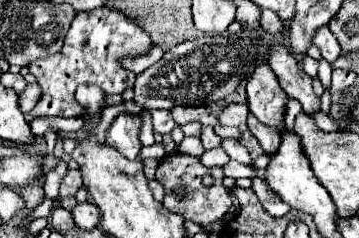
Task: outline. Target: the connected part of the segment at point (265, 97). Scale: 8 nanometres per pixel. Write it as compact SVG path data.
M266 63L258 65L254 73L248 75L246 99L248 109L258 117L258 121L284 129L284 109L288 95L282 91L274 71Z

